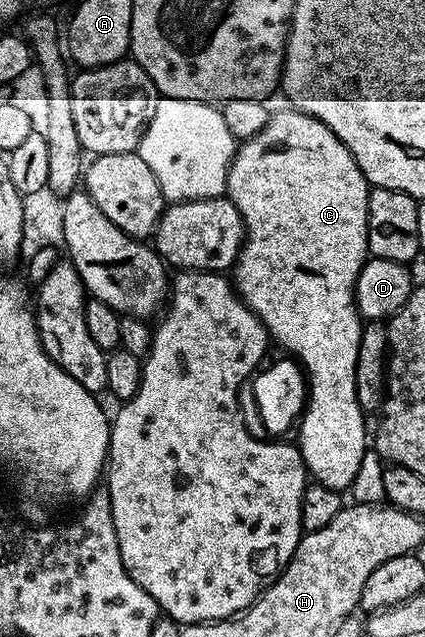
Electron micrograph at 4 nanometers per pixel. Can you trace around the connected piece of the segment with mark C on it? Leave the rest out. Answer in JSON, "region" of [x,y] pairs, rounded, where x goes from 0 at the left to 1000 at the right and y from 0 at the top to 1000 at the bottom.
{"region":[[[675,170],[638,181],[628,195],[607,207],[607,214],[588,214],[588,220],[562,224],[555,231],[555,243],[546,246],[546,256],[536,265],[536,297],[532,309],[546,316],[551,327],[574,347],[574,378],[565,383],[565,400],[555,403],[551,416],[551,447],[555,460],[591,487],[602,491],[607,502],[631,518],[633,532],[649,537],[689,564],[706,571],[720,589],[722,623],[720,636],[711,645],[711,655],[701,662],[706,672],[706,714],[715,724],[715,733],[727,741],[732,755],[753,757],[767,766],[816,771],[826,765],[835,743],[842,741],[842,728],[852,728],[852,716],[871,694],[871,681],[856,677],[859,644],[847,639],[838,625],[835,612],[835,578],[842,571],[845,531],[852,513],[847,488],[838,485],[833,463],[838,458],[838,436],[845,433],[856,413],[866,410],[866,372],[861,370],[861,345],[866,344],[866,300],[871,297],[861,276],[852,276],[852,264],[842,264],[842,251],[824,245],[824,232],[767,201],[748,187],[713,179],[708,173]]]}

